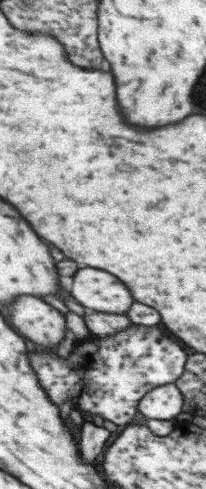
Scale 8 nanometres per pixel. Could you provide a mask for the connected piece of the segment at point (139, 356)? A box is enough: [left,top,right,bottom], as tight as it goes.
[29,325,189,426]

